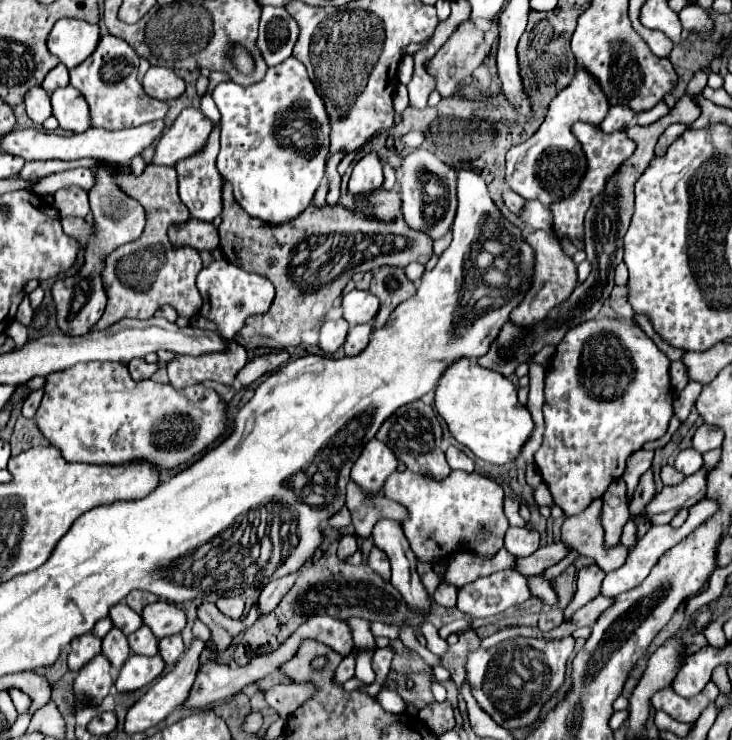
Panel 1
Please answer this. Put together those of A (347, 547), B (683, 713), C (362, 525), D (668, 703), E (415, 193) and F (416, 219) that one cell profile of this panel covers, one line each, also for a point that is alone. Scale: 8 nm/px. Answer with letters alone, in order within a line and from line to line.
A
B D
C
E F

